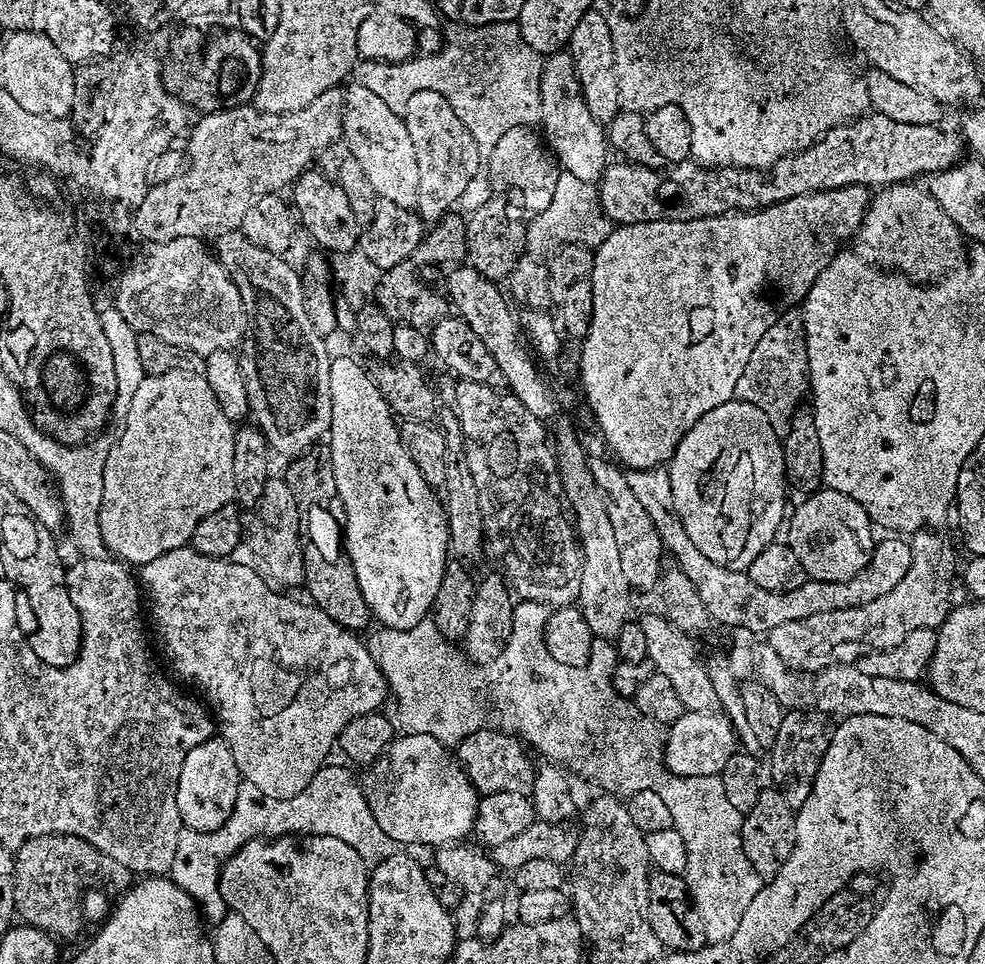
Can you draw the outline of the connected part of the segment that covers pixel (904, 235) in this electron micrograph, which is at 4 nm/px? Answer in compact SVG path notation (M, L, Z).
M897 182L881 187L877 191L880 193L868 200L862 223L855 229L854 240L856 238L856 248L860 251L859 259L865 265L891 270L924 286L933 279L928 260L936 260L940 268L954 267L960 259L965 259L966 237L950 214L938 206L936 199L916 184L919 183Z

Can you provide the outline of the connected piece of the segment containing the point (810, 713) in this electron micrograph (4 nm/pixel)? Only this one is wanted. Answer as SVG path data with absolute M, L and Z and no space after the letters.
M815 710L785 711L776 725L776 737L772 740L772 780L776 783L773 785L775 791L780 792L794 810L798 810L802 802L810 798L818 766L822 766L822 758L832 741L833 725L825 713Z

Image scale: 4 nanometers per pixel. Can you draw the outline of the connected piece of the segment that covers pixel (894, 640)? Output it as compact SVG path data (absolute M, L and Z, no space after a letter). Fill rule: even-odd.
M921 530L911 537L912 565L906 578L898 582L890 594L866 606L822 612L820 615L782 623L767 633L769 649L794 670L814 670L820 658L844 638L863 641L871 649L884 651L898 646L916 629L939 629L940 623L949 614L940 600L944 600L944 588L954 588L952 575L956 572L956 552L951 542L943 540L936 532L939 531ZM924 600L928 600L928 604L924 604ZM932 608L936 608L936 612L932 612Z

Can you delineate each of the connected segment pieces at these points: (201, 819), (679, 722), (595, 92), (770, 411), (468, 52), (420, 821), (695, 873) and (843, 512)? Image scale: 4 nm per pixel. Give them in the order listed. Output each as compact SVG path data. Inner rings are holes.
M209 738L201 744L191 745L179 760L180 769L177 772L175 769L174 772L174 807L179 823L196 832L211 832L212 829L219 828L220 823L232 813L236 791L242 783L240 771L234 762L234 754L223 739Z
M684 711L667 729L663 741L664 762L679 776L720 776L726 762L738 752L737 731L733 721L719 711Z
M592 7L589 12L582 14L581 21L574 28L570 41L572 64L576 67L576 77L580 79L580 90L592 117L601 124L608 126L617 113L621 111L622 101L618 90L616 77L616 59L614 58L614 38L609 17L599 12L599 7Z
M799 319L777 320L766 334L754 346L752 363L746 366L742 378L738 378L735 399L748 400L756 404L758 410L770 418L770 422L778 430L787 429L789 420L797 413L805 403L810 392L808 383L808 351L806 350L807 340L804 338L804 330Z
M515 23L494 24L487 29L484 41L477 48L467 48L464 44L452 44L441 47L432 55L420 54L404 63L395 63L383 67L382 74L385 77L380 84L377 83L377 92L390 106L391 110L403 113L408 96L423 88L434 90L442 94L454 106L458 118L474 134L474 142L478 142L478 150L481 157L487 158L498 140L502 138L508 128L520 125L532 126L540 119L540 75L544 69L541 53L535 52L520 37L520 29Z
M428 733L404 734L393 739L386 754L371 765L366 795L382 830L431 846L459 841L473 831L478 791L460 761L448 751L449 745Z
M730 799L725 800L696 800L696 808L670 808L672 823L684 836L688 847L688 865L682 874L683 881L687 884L687 895L691 903L695 905L705 930L709 937L725 940L734 934L736 924L742 922L742 914L746 914L746 906L754 902L754 894L762 887L762 878L750 866L750 858L746 858L746 850L742 850L742 838L740 837L740 822L742 814L731 805Z
M827 486L821 487L802 500L804 501L797 506L796 513L793 516L791 513L790 519L787 521L788 537L786 537L786 543L797 554L798 561L805 568L807 575L811 579L824 582L857 579L868 565L870 549L874 544L874 539L872 540L874 525L868 518L868 512L854 498Z

